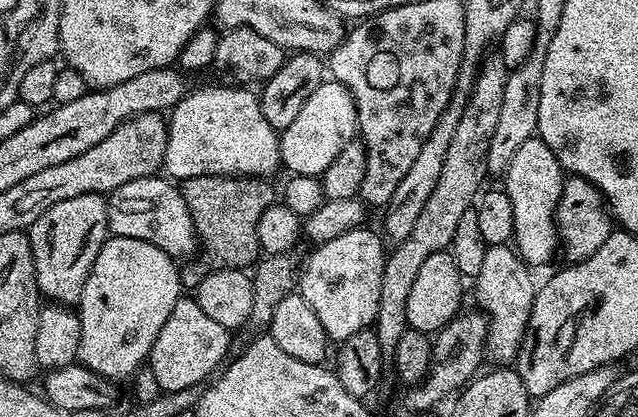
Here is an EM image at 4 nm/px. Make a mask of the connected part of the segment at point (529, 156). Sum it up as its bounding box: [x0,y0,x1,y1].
[504,135,564,266]

